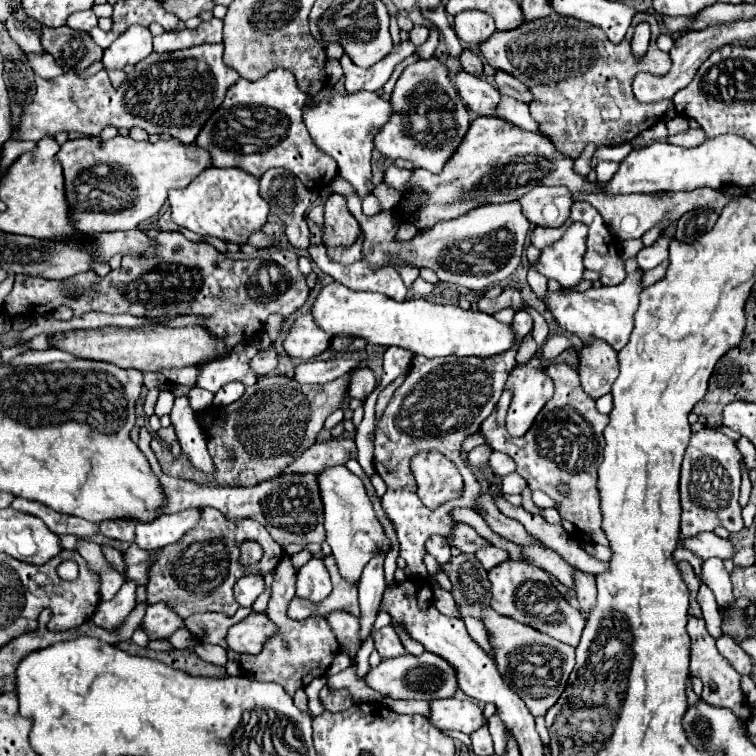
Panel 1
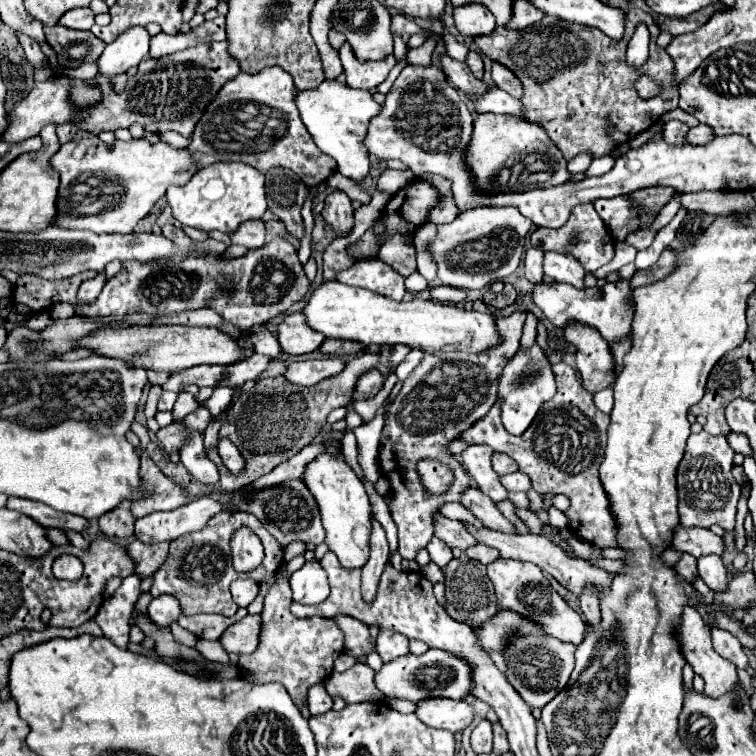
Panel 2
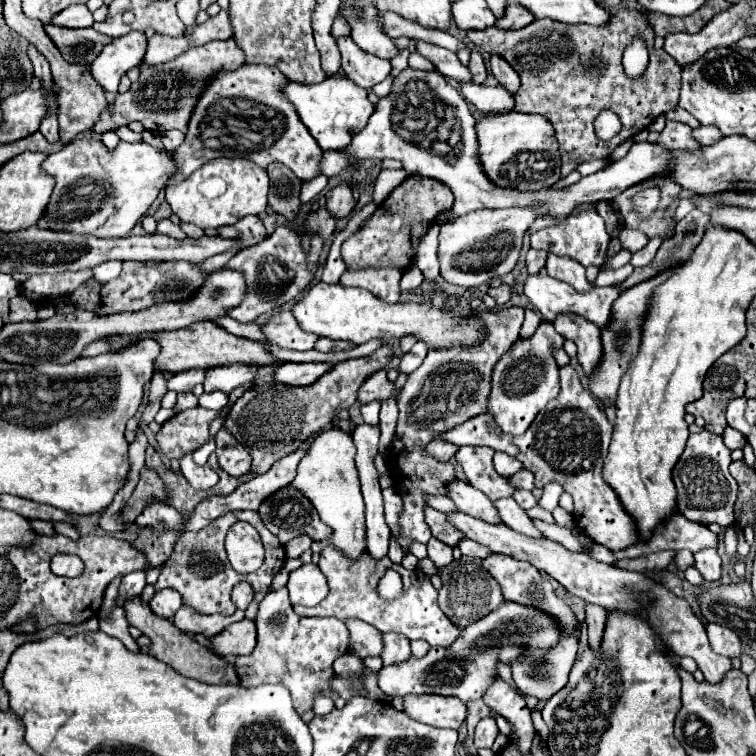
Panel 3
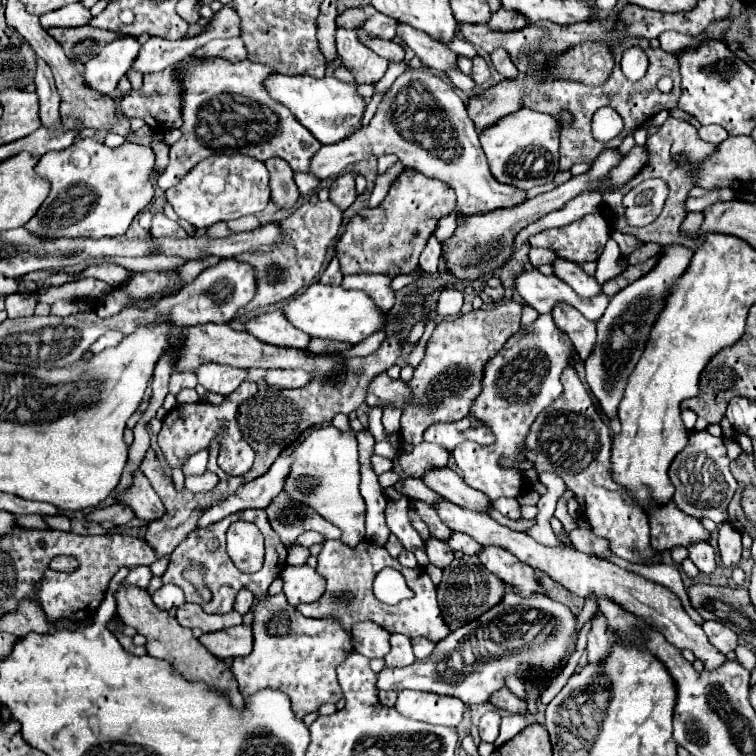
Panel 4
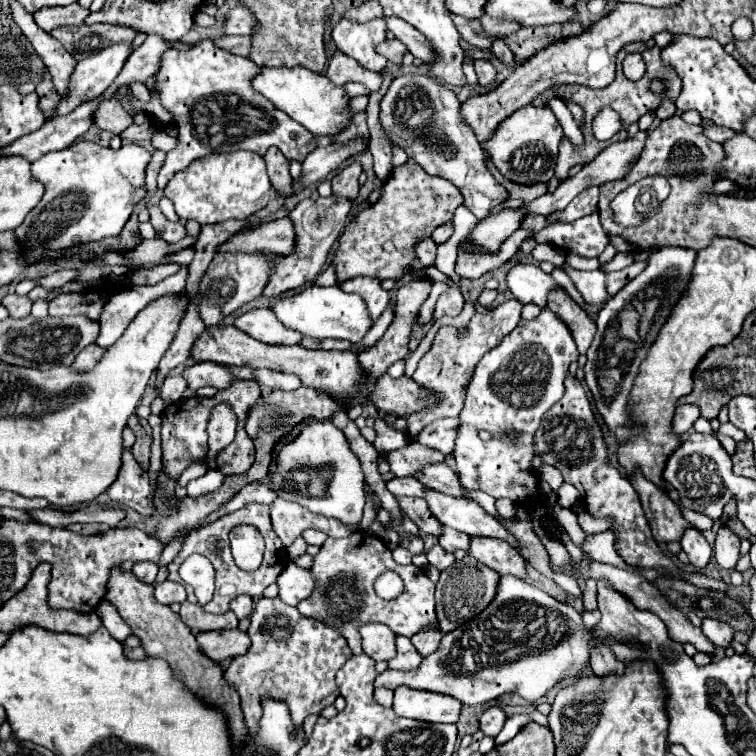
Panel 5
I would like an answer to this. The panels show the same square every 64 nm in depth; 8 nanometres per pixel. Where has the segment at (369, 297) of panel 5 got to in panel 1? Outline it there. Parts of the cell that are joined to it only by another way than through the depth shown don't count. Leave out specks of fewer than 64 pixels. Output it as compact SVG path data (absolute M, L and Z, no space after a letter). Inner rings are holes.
M322 244L310 246L308 254L312 258L312 262L324 272L328 274L332 280L344 284L346 288L354 290L354 292L380 292L386 294L392 300L404 302L406 300L406 286L400 278L400 274L394 268L380 268L380 270L370 270L368 264L364 262L354 262L350 266L338 264L338 262L330 262L326 248Z

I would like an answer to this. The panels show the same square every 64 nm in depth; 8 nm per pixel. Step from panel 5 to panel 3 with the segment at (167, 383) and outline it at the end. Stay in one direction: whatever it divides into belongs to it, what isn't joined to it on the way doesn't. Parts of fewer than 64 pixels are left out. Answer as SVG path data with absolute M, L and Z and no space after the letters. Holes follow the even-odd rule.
M192 368L192 370L180 372L180 374L172 374L172 378L168 380L168 390L174 390L174 392L188 392L188 390L192 390L196 384L204 382L206 370L208 368Z

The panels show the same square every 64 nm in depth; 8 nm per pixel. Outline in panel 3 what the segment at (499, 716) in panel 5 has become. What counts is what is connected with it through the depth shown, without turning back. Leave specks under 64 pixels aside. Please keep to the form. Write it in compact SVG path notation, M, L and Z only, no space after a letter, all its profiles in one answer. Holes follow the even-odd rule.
M486 716L478 722L476 732L474 732L474 746L476 748L492 748L494 740L498 736L498 726L492 716Z

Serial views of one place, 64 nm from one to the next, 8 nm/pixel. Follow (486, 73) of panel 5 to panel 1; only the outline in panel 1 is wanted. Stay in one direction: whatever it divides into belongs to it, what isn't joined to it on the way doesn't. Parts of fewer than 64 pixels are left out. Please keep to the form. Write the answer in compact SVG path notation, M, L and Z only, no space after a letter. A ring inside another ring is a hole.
M466 48L460 54L460 64L462 64L462 70L466 70L472 76L480 76L482 74L482 60L480 60L480 56L476 56L474 52L470 52Z

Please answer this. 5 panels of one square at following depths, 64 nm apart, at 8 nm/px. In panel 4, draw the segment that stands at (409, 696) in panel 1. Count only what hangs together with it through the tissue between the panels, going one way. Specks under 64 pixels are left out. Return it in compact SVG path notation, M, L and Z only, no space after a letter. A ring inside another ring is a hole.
M506 588L506 596L500 604L490 608L478 620L468 622L464 628L454 630L446 640L438 642L428 658L416 660L408 668L384 668L378 674L378 690L420 690L446 694L460 698L466 706L472 706L486 702L494 690L504 686L504 678L508 674L516 674L520 662L528 662L532 666L530 678L526 682L528 706L536 706L536 700L544 690L540 676L552 672L566 656L574 626L576 616L560 602L542 594L522 598L512 588ZM546 622L550 622L552 626L550 634L544 642L536 644L534 638L542 632L542 626L546 626ZM466 640L470 640L470 644L464 648Z

